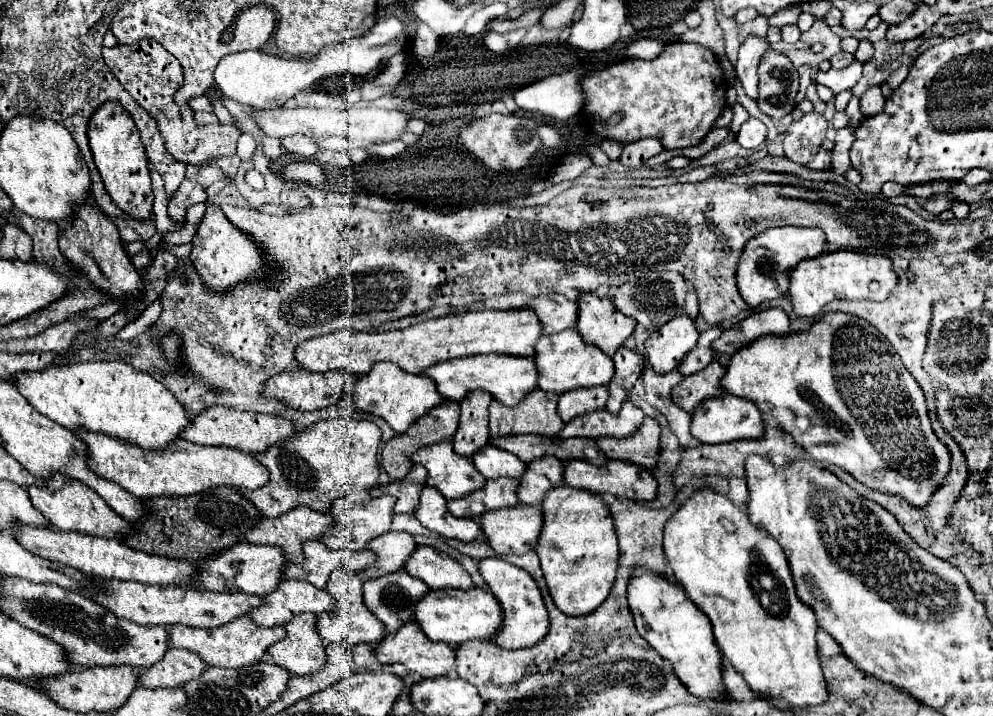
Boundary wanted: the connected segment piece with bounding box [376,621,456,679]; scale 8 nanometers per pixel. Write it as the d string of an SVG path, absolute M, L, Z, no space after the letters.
M416 621L406 623L396 635L390 635L376 647L376 657L380 663L402 663L406 665L408 671L418 673L422 679L438 679L438 677L448 677L454 675L456 669L456 651L444 643L432 643L424 631L420 631L420 625Z

